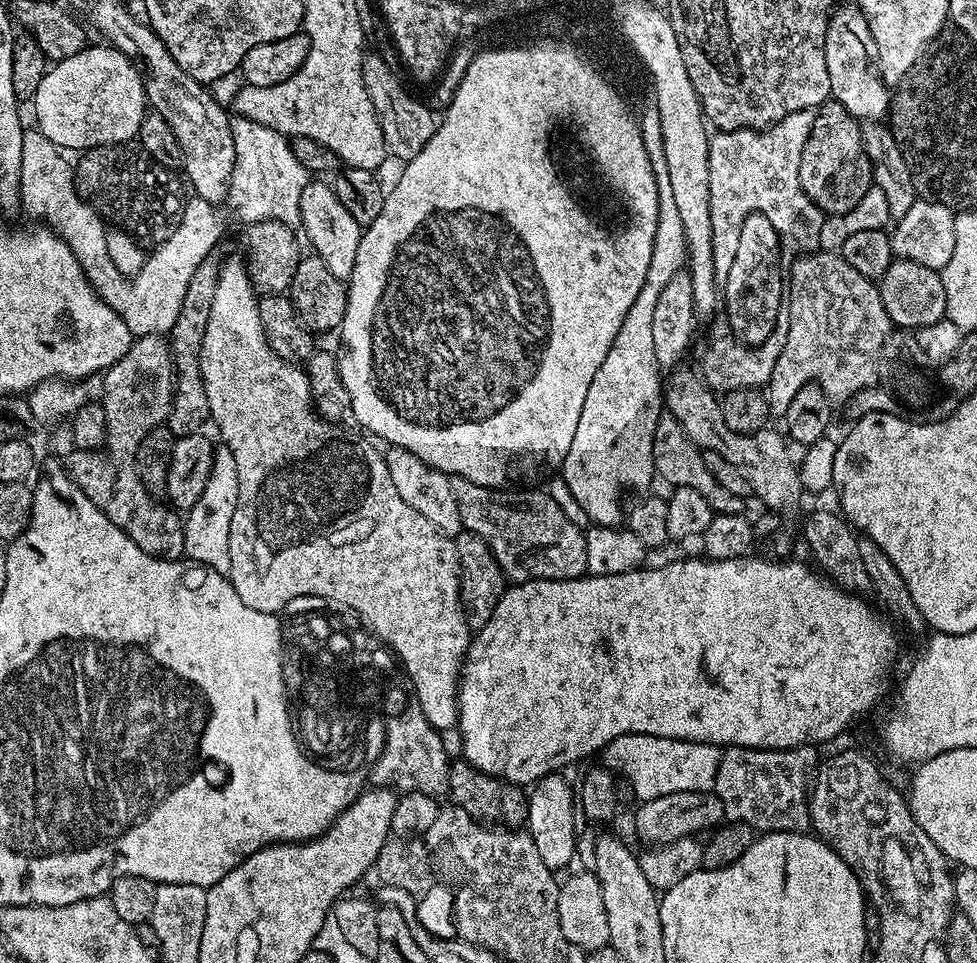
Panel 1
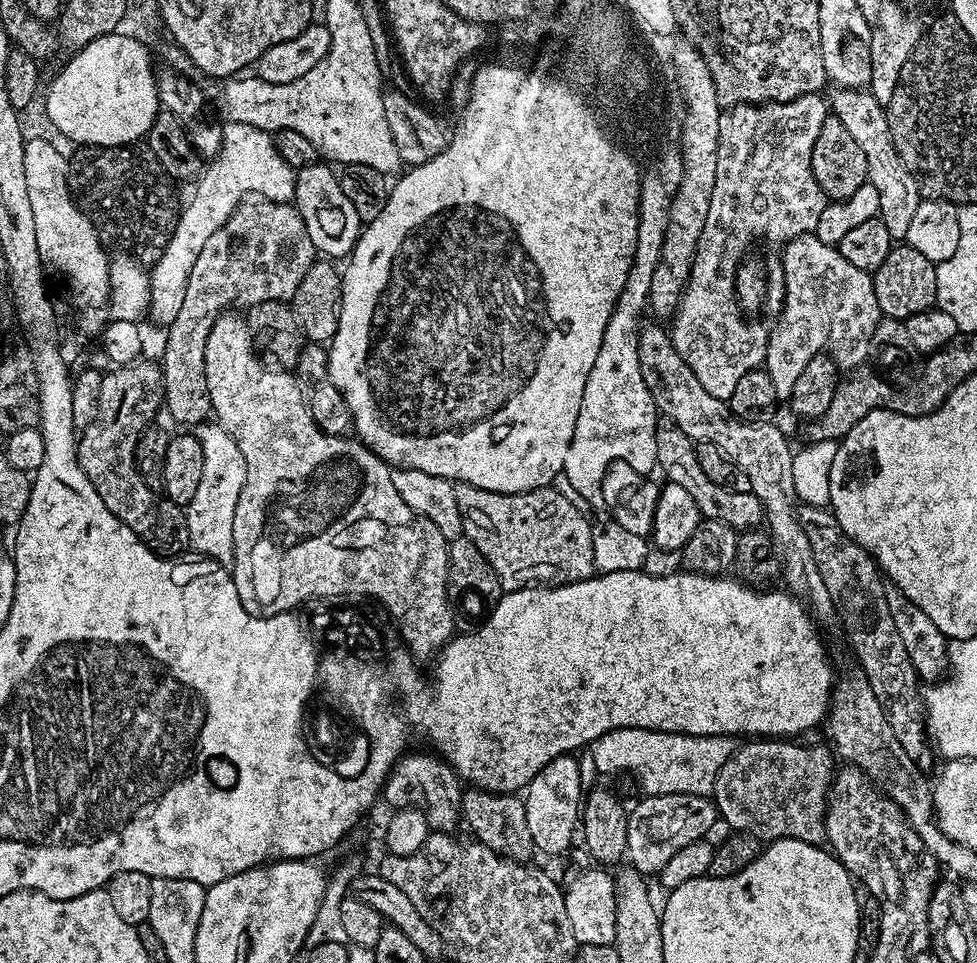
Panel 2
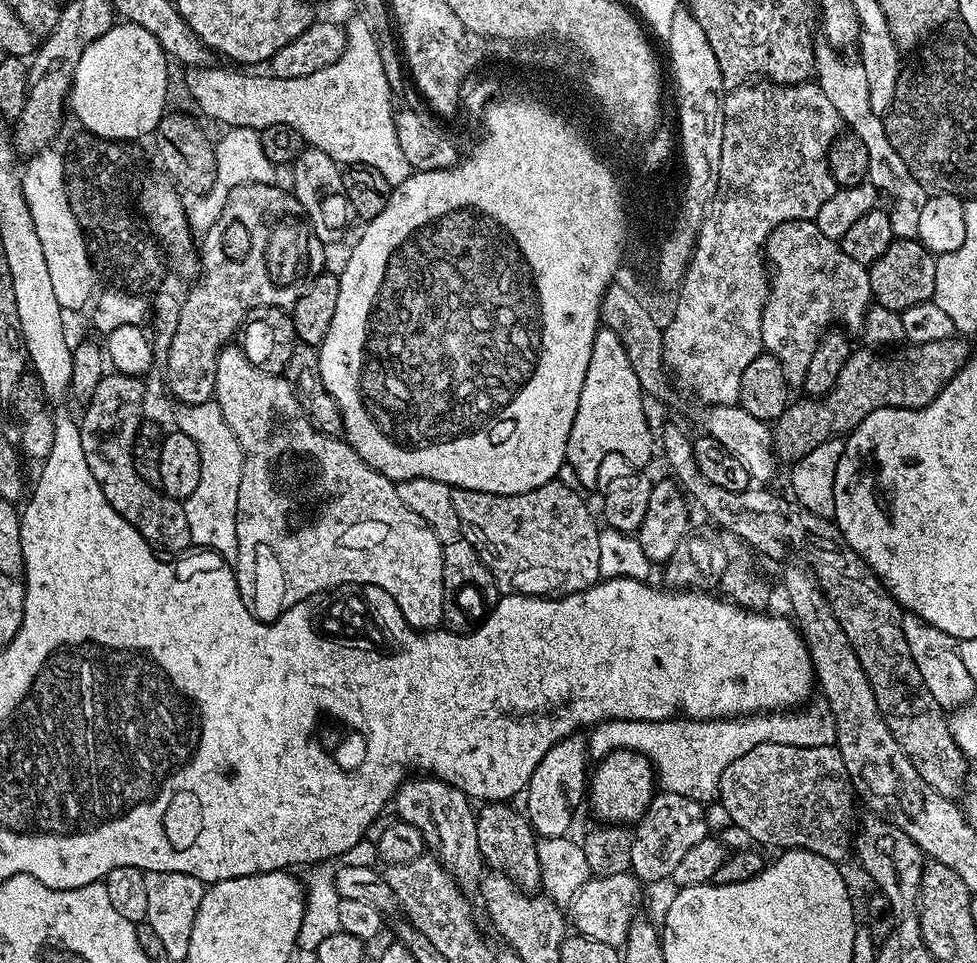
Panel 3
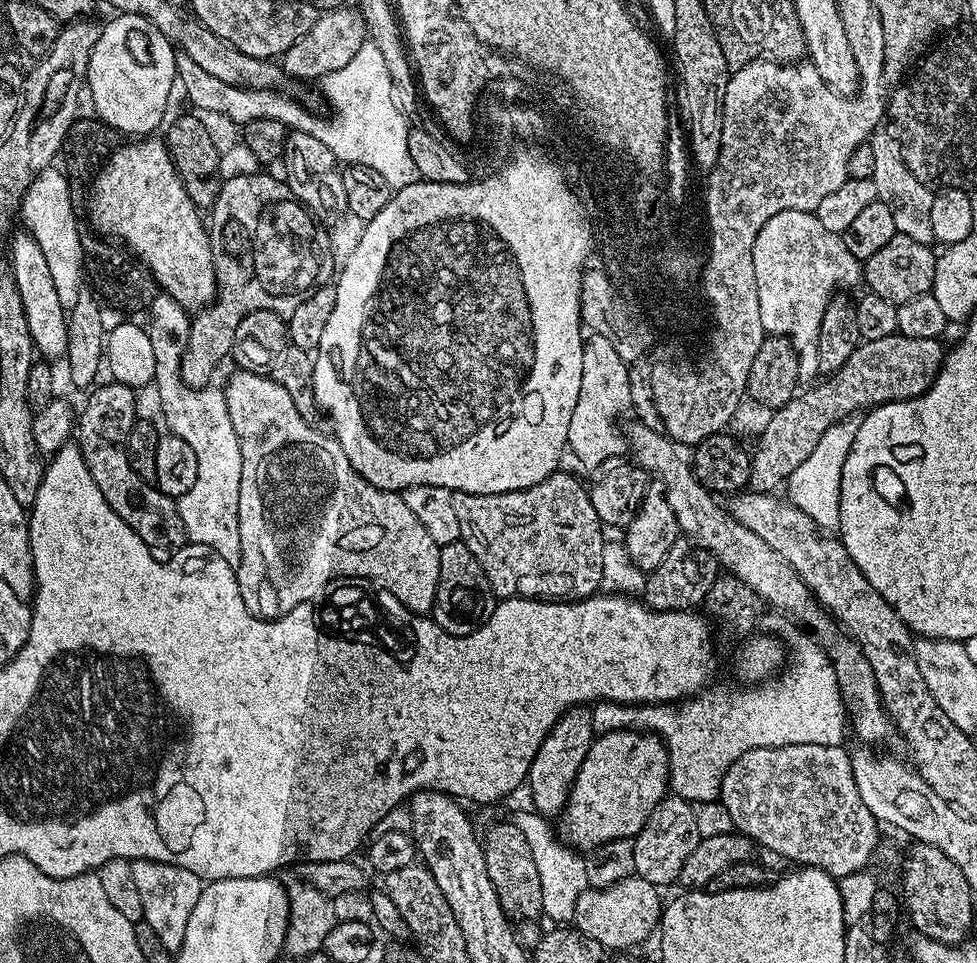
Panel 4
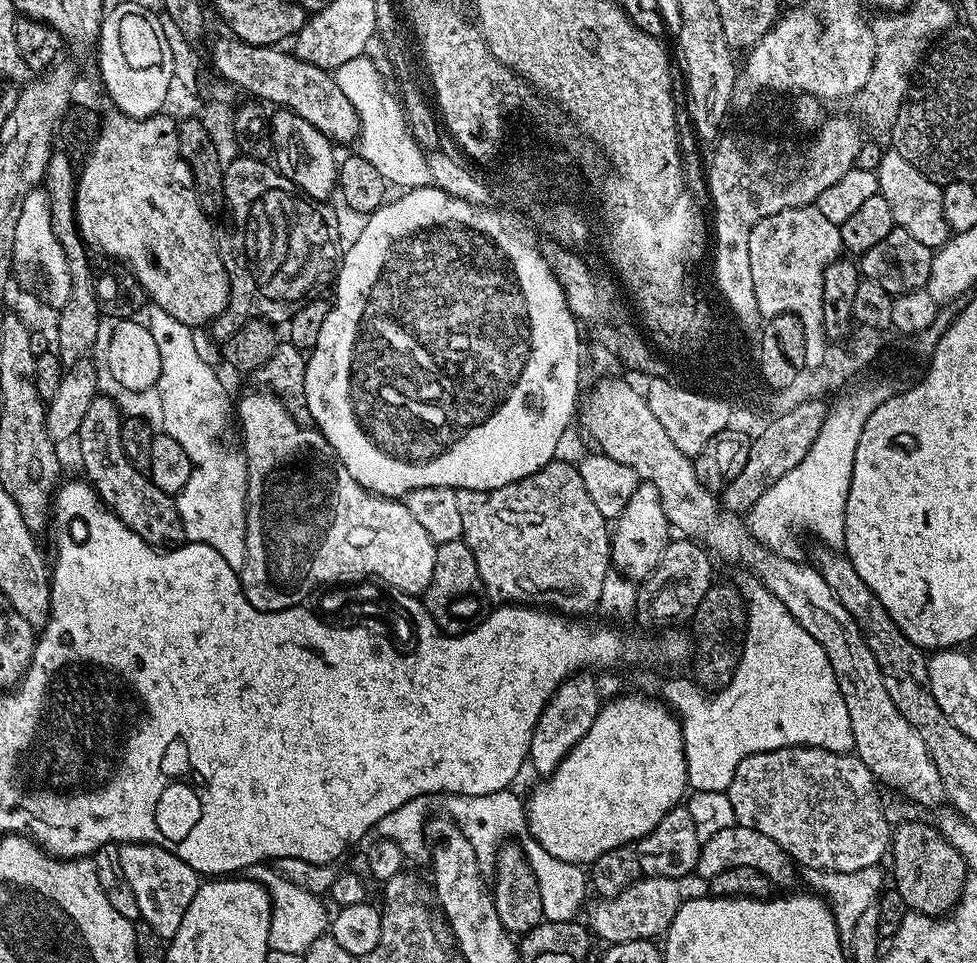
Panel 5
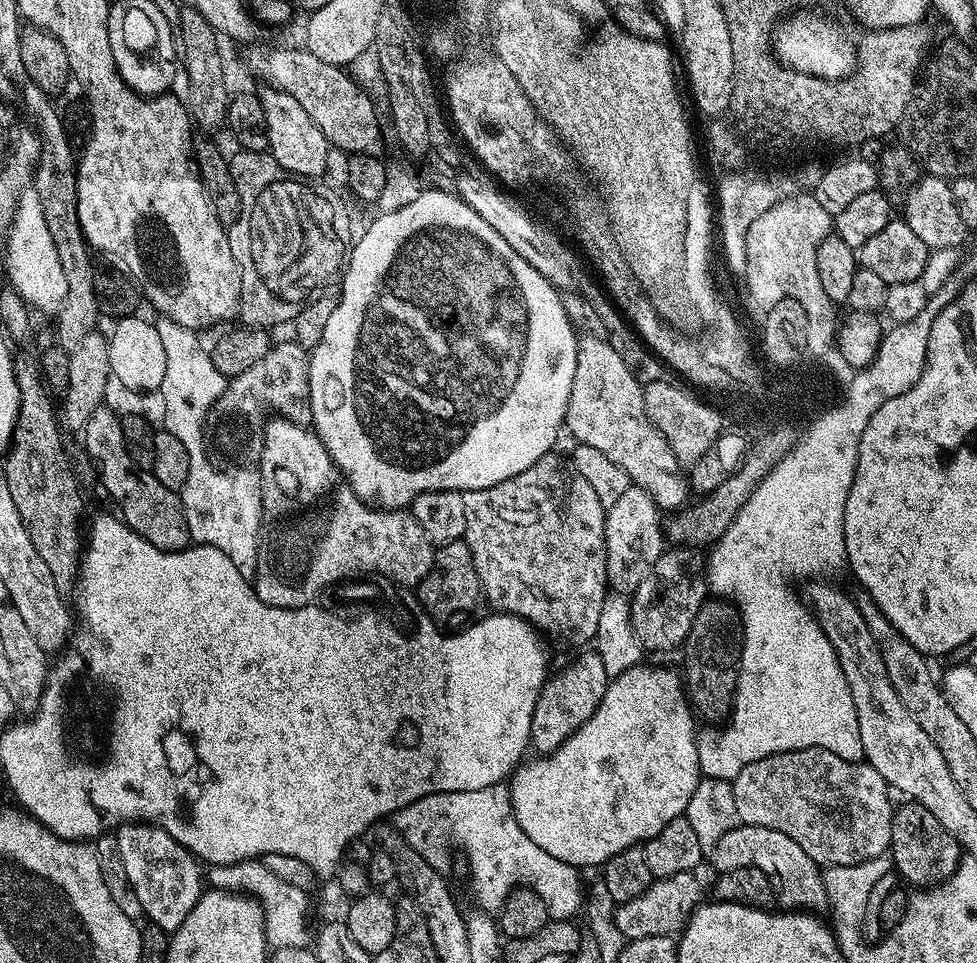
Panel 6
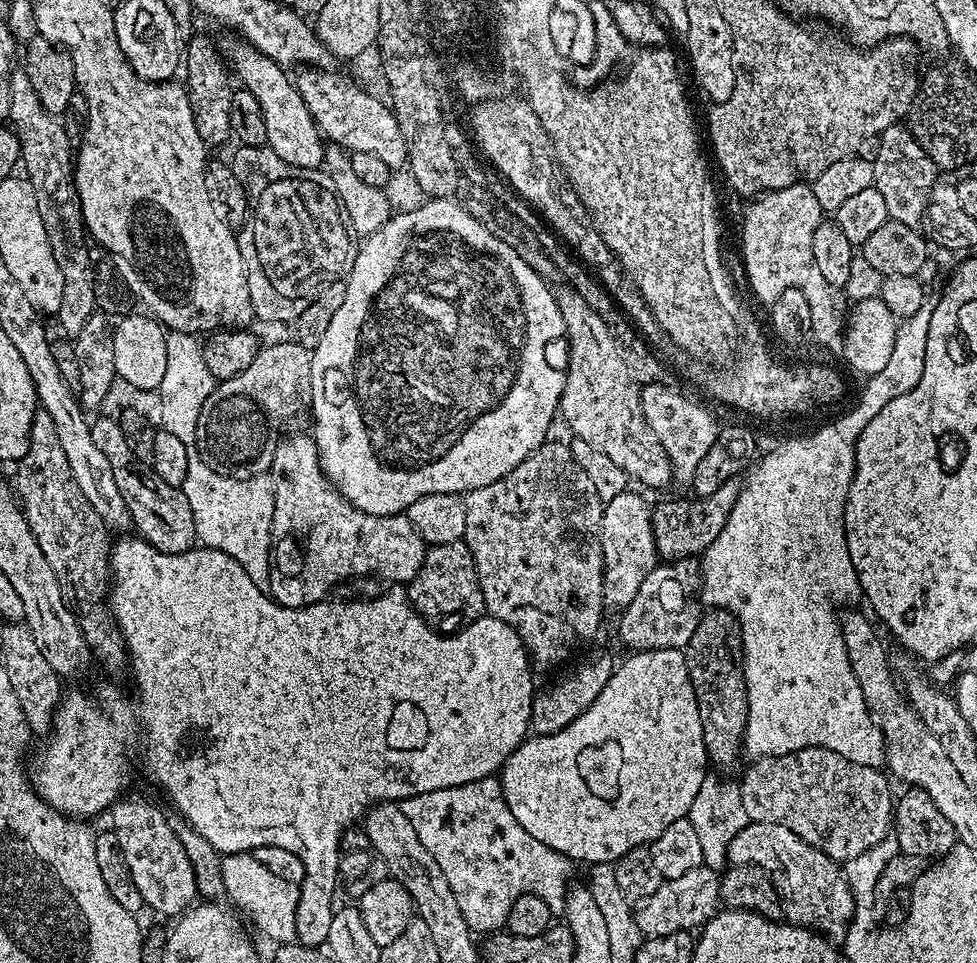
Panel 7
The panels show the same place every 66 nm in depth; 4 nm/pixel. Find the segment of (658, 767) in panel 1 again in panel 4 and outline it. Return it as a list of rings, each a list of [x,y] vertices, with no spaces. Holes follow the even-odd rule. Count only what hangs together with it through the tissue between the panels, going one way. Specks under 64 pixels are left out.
[[[772,620],[767,631],[775,634],[786,645],[787,660],[782,671],[775,678],[765,679],[755,686],[736,688],[733,692],[708,692],[685,698],[679,702],[667,704],[646,704],[629,706],[600,702],[591,709],[592,731],[613,732],[619,728],[647,730],[660,737],[668,747],[668,774],[670,788],[675,795],[697,805],[707,800],[720,799],[722,778],[742,754],[755,748],[777,748],[778,746],[841,746],[845,743],[844,735],[850,732],[850,718],[846,713],[844,696],[840,693],[836,671],[825,649],[811,635],[803,636],[801,629],[787,628],[780,620]]]

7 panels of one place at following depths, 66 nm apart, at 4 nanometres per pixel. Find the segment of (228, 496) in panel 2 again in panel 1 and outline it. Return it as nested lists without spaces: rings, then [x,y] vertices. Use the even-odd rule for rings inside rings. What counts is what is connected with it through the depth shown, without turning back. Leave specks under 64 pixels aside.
[[[227,446],[217,447],[214,454],[214,466],[210,466],[210,478],[206,481],[206,490],[202,490],[202,498],[194,502],[194,506],[186,514],[184,520],[184,556],[189,561],[205,568],[213,568],[216,572],[227,574],[230,570],[230,522],[234,522],[234,510],[238,506],[238,465],[234,462],[234,454],[230,454]]]

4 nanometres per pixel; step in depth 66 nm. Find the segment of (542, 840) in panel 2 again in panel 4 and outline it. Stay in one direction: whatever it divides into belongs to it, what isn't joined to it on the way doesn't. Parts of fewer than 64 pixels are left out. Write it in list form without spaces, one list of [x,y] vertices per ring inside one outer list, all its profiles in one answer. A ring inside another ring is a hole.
[[[584,706],[569,708],[546,734],[546,738],[538,746],[538,754],[534,754],[534,762],[530,766],[526,781],[526,788],[532,791],[531,807],[541,816],[556,818],[563,813],[580,763],[586,758],[593,739],[592,714]]]

